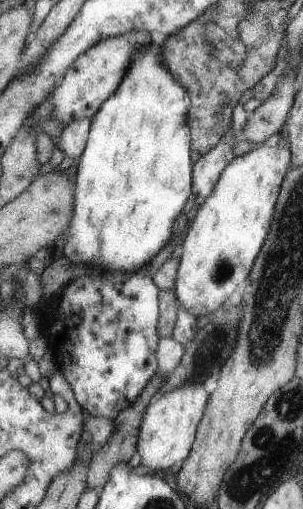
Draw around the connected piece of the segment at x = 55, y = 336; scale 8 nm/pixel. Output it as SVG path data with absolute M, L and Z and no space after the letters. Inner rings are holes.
M92 271L79 276L64 287L54 310L44 310L38 303L35 312L40 318L41 332L50 336L57 369L73 390L74 398L90 416L113 421L146 389L156 375L156 343L158 342L158 287L143 273L106 276Z

